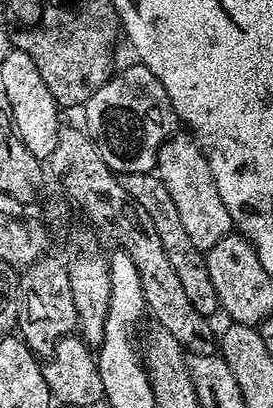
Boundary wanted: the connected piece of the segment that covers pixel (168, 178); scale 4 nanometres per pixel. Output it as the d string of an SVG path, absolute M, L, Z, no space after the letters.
M174 132L160 145L154 173L170 192L170 200L174 200L174 208L178 208L178 217L194 248L207 252L222 236L233 233L232 217L226 212L226 204L222 204L222 196L218 196L218 188L214 188L210 164L206 164L206 156L191 134Z

